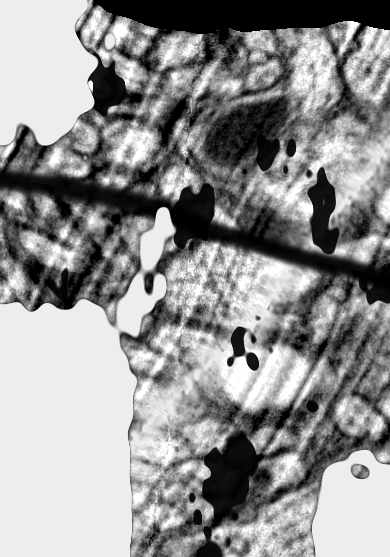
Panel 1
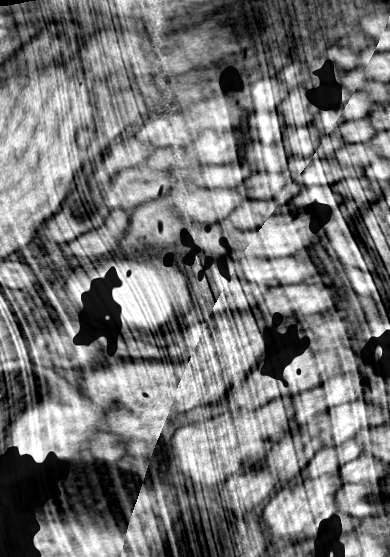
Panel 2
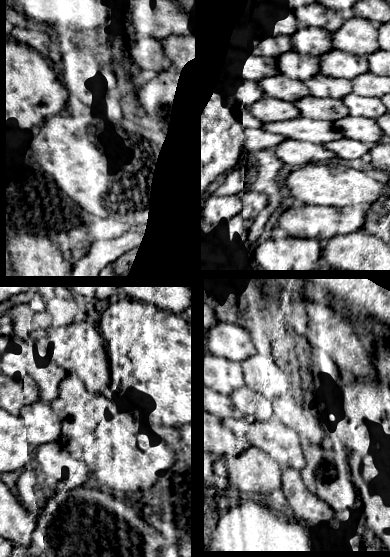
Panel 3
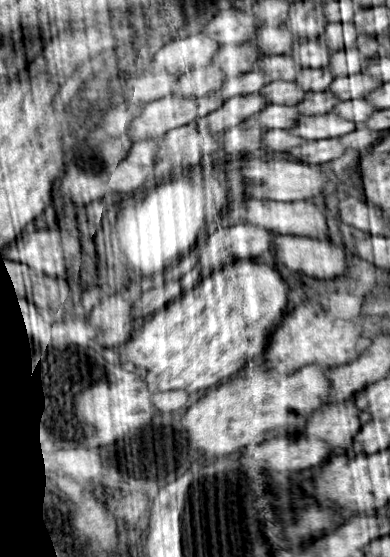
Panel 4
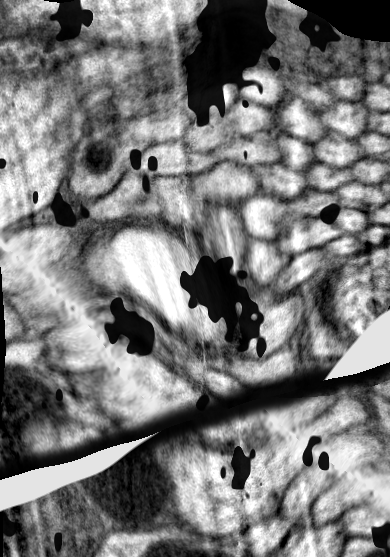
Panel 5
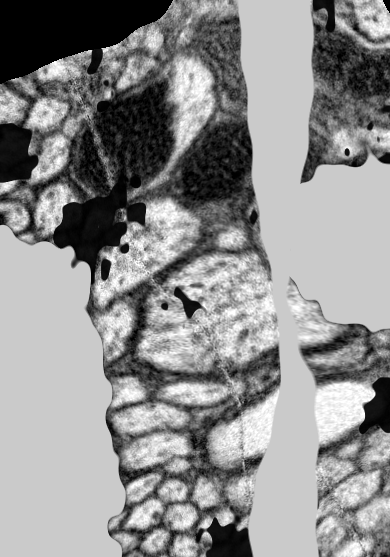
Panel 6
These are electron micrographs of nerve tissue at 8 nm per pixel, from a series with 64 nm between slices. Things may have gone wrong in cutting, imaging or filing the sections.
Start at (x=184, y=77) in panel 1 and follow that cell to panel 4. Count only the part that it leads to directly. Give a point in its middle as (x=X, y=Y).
(x=342, y=551)

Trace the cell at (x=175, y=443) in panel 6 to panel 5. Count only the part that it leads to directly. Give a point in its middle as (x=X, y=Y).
(x=275, y=328)

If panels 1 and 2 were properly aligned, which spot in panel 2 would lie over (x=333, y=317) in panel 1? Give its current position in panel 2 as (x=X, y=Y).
(x=60, y=340)

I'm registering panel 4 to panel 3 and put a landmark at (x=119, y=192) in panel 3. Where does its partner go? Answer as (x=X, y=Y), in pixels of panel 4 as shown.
(x=64, y=418)

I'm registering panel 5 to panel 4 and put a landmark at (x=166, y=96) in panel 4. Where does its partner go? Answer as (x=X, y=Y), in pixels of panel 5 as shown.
(x=167, y=142)

